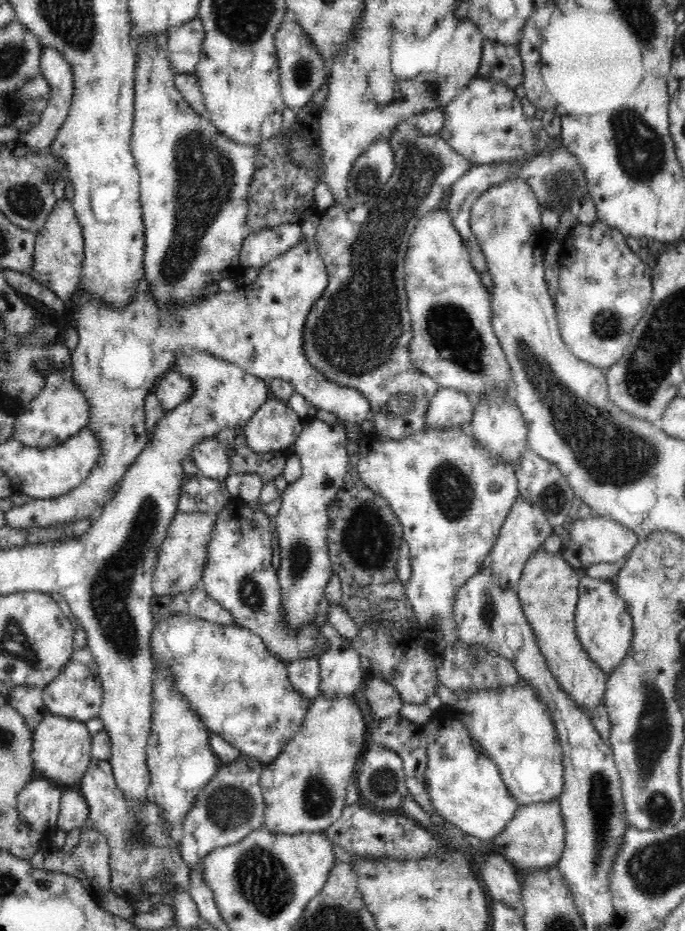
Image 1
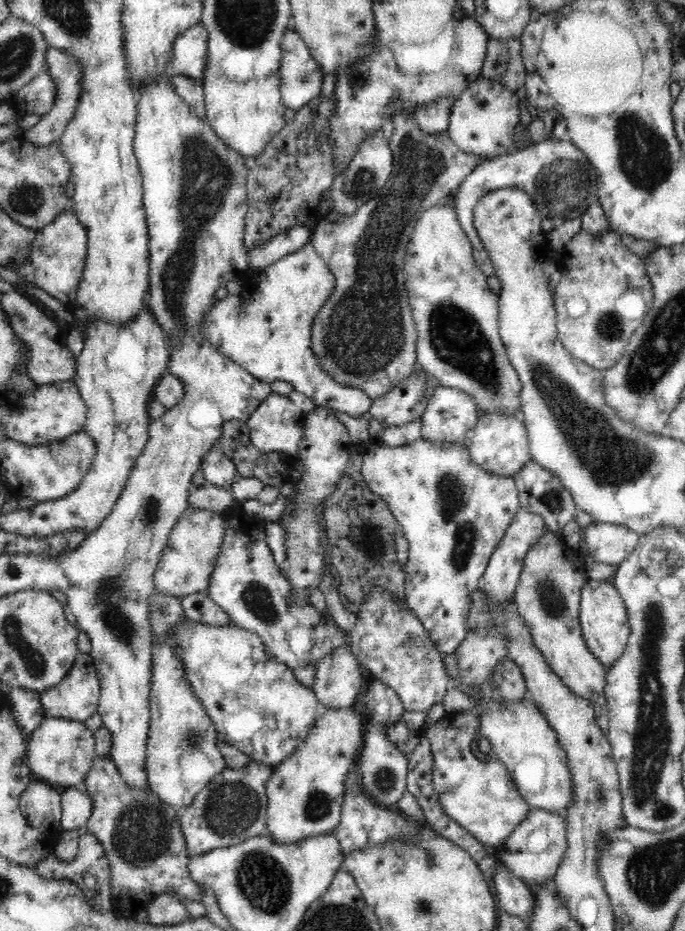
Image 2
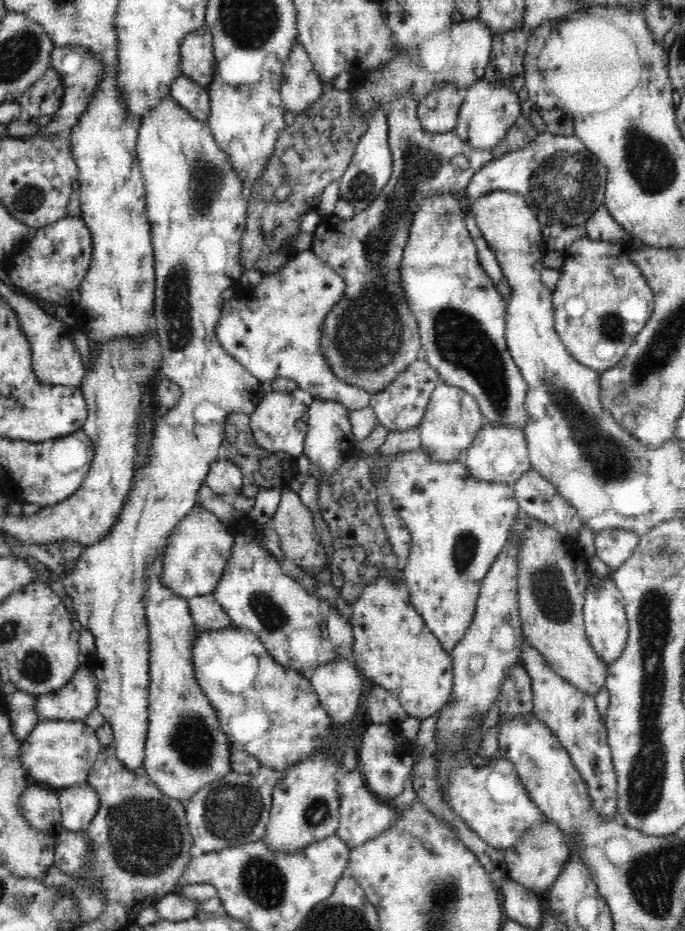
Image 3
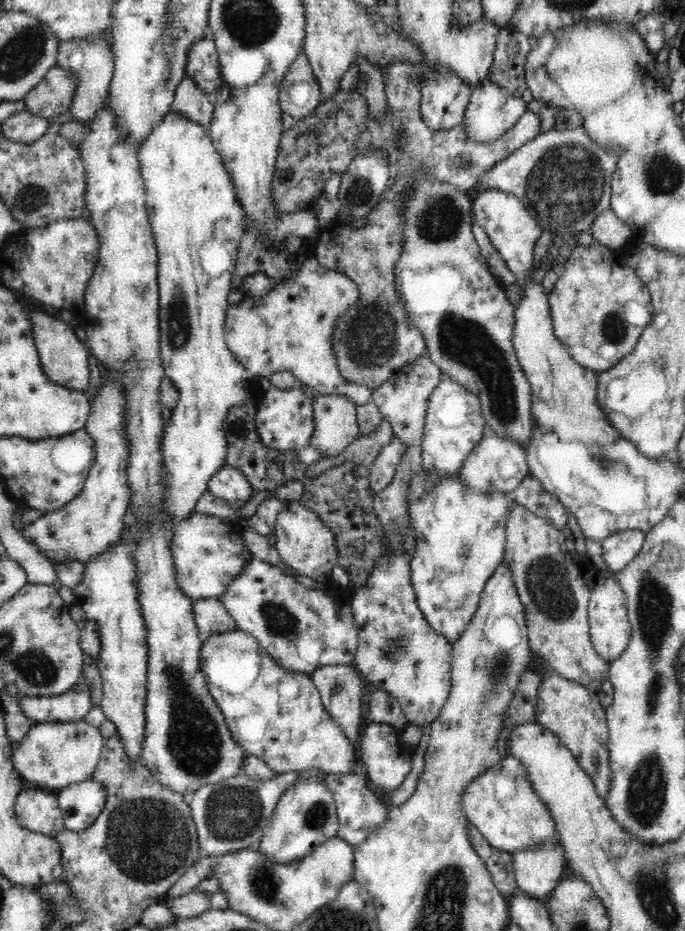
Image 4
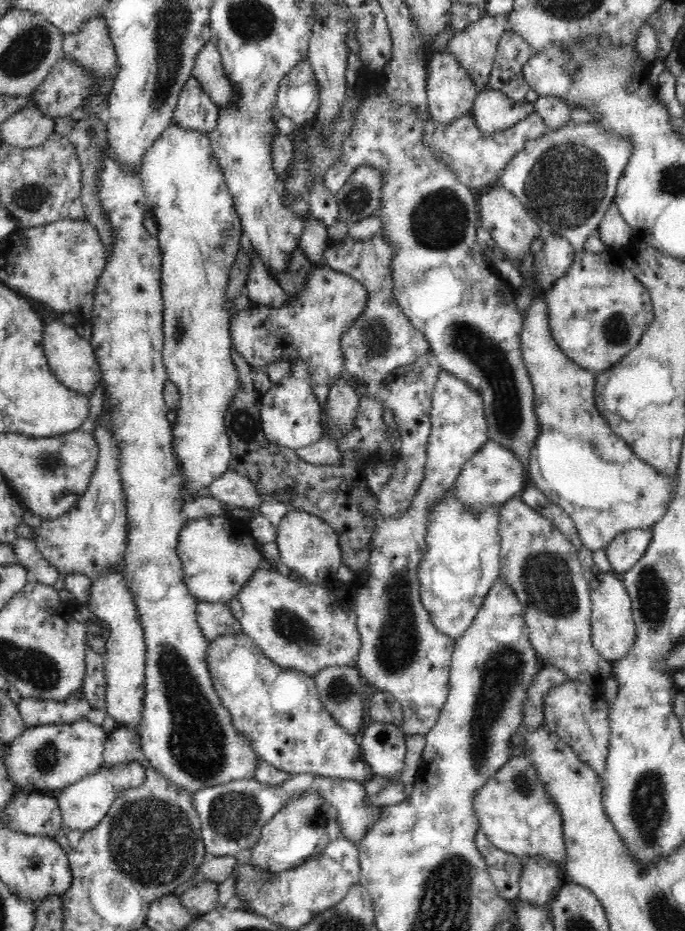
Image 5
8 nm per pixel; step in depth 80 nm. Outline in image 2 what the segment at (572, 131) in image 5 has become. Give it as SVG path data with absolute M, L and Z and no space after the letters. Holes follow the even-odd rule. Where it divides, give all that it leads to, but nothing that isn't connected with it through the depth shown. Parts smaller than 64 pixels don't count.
M550 136L545 141L532 143L514 154L504 154L495 159L484 160L466 176L449 200L458 215L462 230L472 244L478 269L488 278L496 276L496 269L478 236L473 213L476 203L482 196L497 188L522 188L538 207L542 219L550 217L557 222L563 222L577 218L581 222L581 229L588 233L614 231L599 203L597 184L601 180L599 172L588 163L585 156L581 156L580 150L569 139L555 139Z

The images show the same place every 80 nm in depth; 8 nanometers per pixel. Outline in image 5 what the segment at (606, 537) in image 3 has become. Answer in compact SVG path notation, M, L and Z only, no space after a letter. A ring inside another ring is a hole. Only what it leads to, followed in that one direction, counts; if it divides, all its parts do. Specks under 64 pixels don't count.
M645 528L624 531L615 536L605 548L614 572L630 570L645 555L652 537L652 531Z

